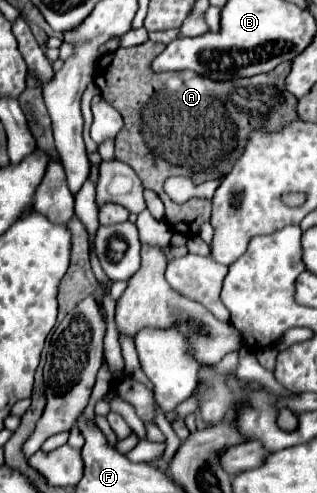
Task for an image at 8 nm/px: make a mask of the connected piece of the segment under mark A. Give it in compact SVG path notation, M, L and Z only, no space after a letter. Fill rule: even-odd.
M148 40L128 50L118 48L116 52L104 54L98 62L94 84L102 98L116 108L124 120L116 138L116 144L120 144L118 158L132 166L144 188L156 192L164 202L168 226L174 232L192 238L198 234L200 226L210 220L212 202L200 198L192 198L184 204L172 202L164 192L166 178L186 176L194 182L194 186L198 186L210 180L210 174L214 174L214 178L226 176L234 162L242 156L250 130L280 130L286 122L298 120L298 100L284 88L290 62L282 62L268 74L260 74L258 86L236 88L234 84L214 82L194 72L154 74L150 70L150 62L158 52L162 52L162 44ZM182 148L198 148L198 160L188 154L190 150Z

